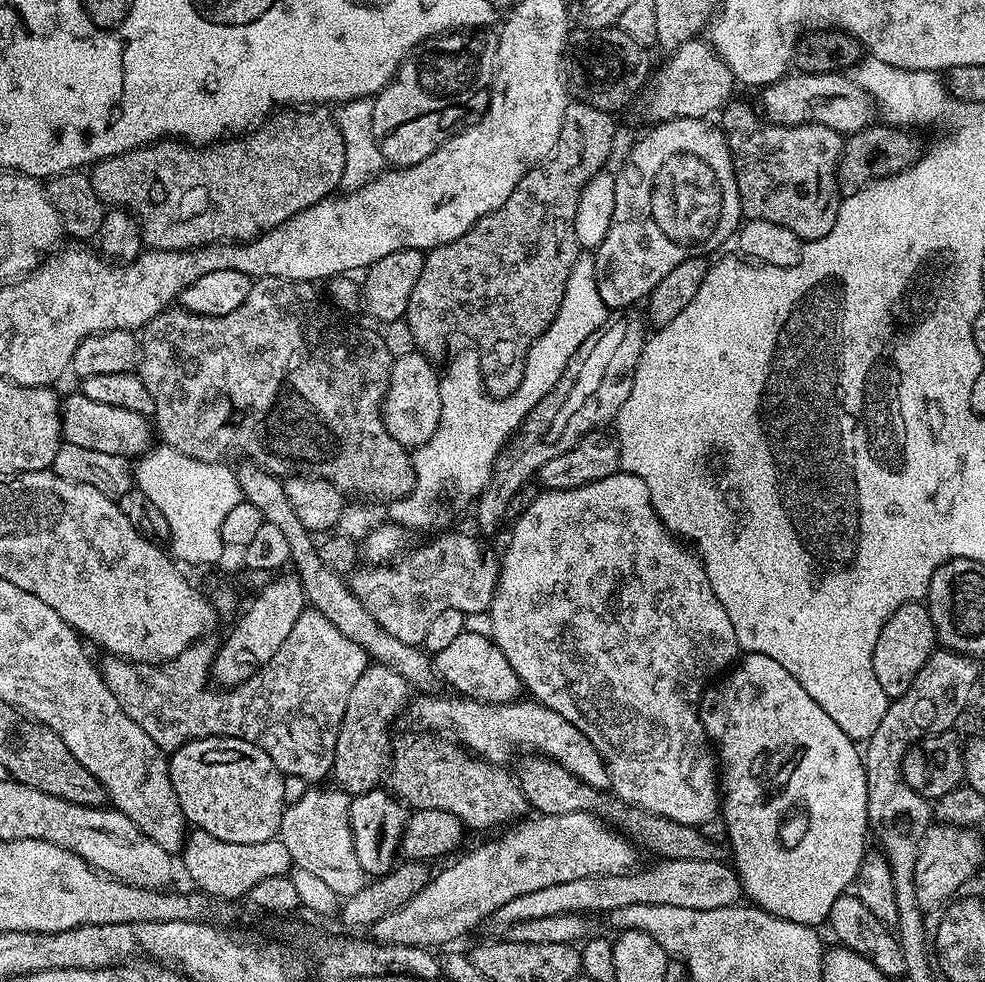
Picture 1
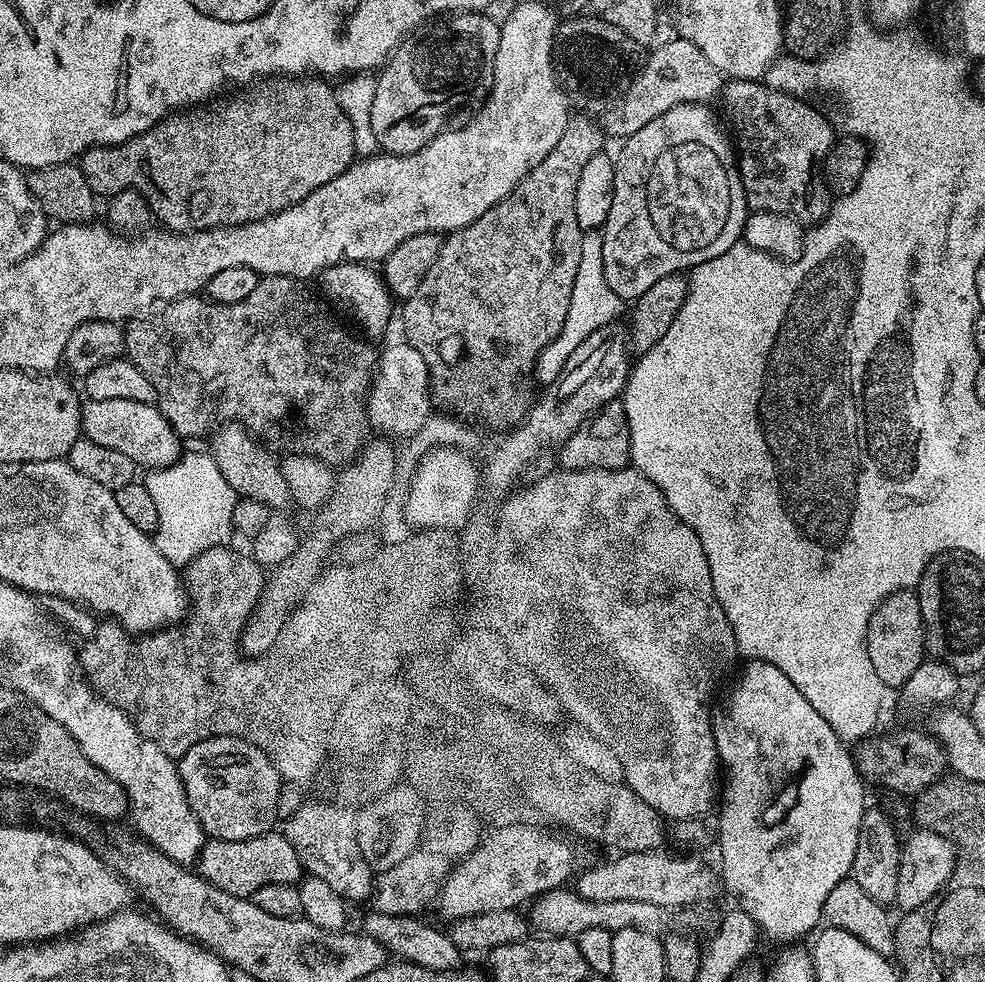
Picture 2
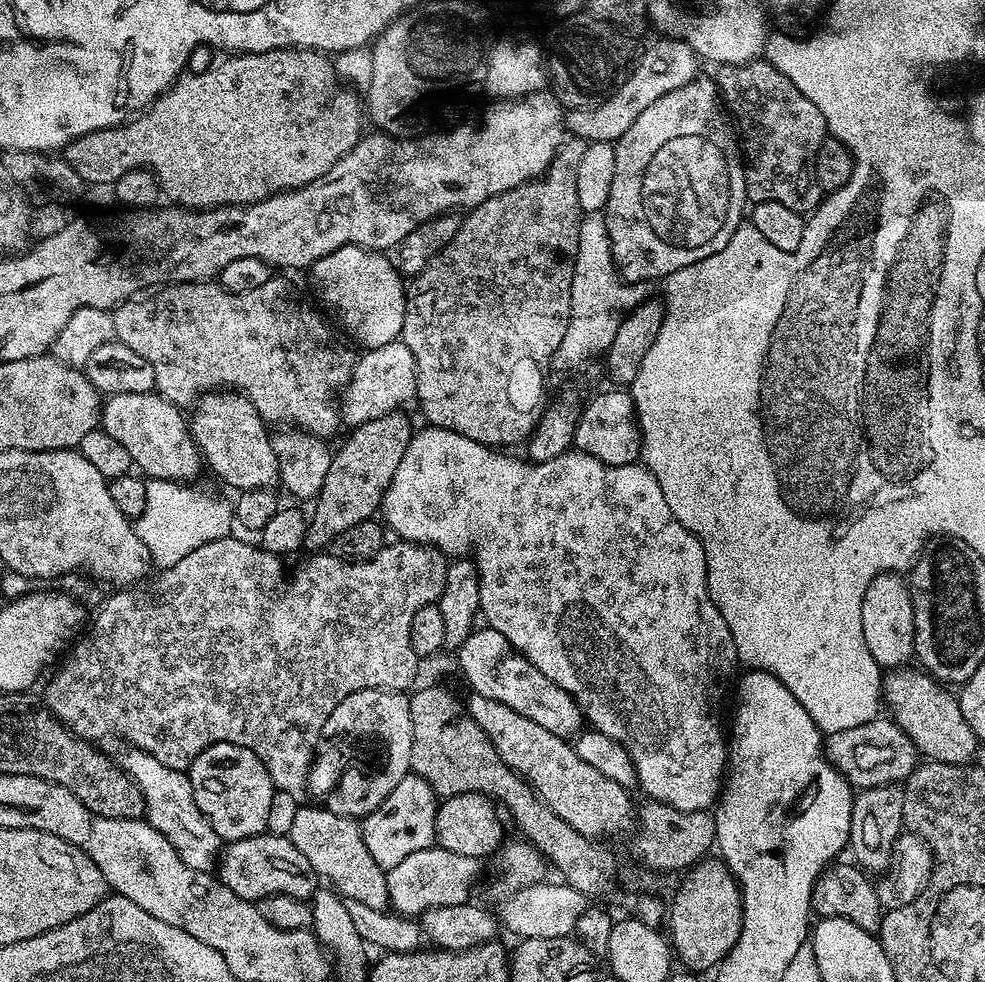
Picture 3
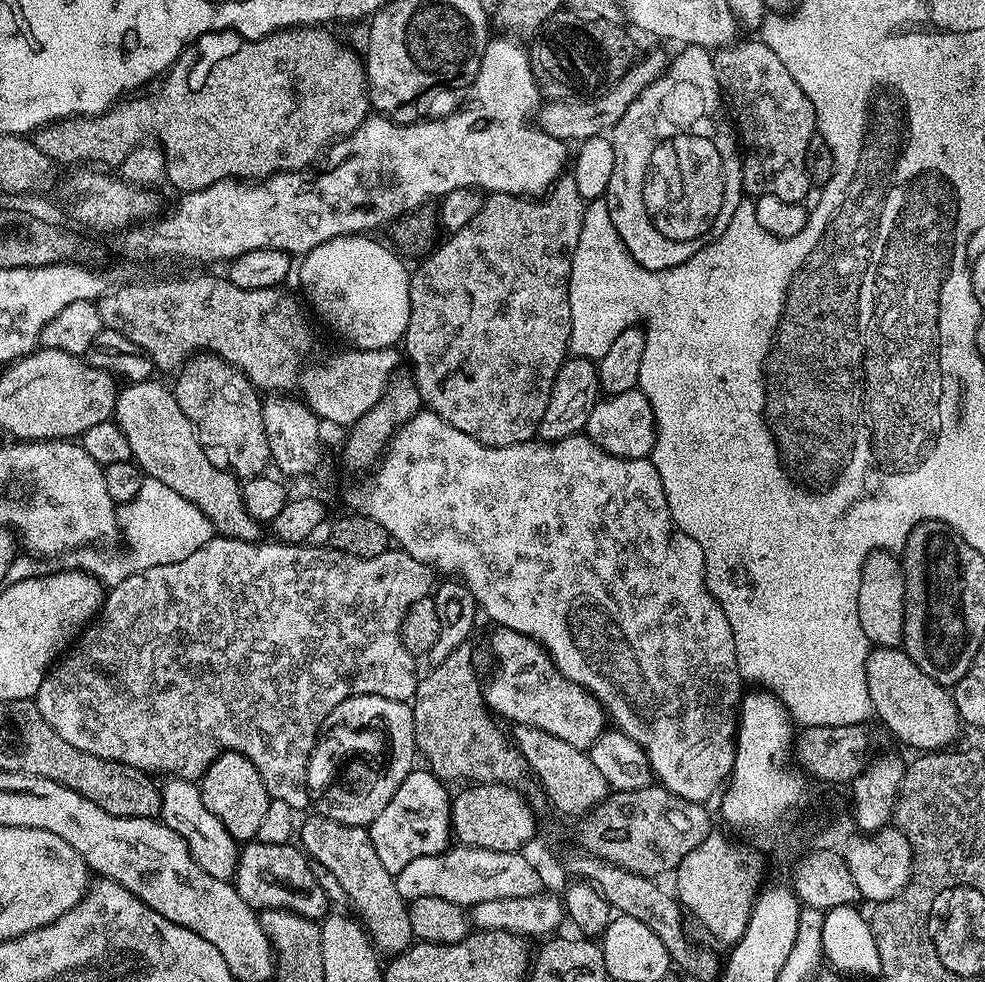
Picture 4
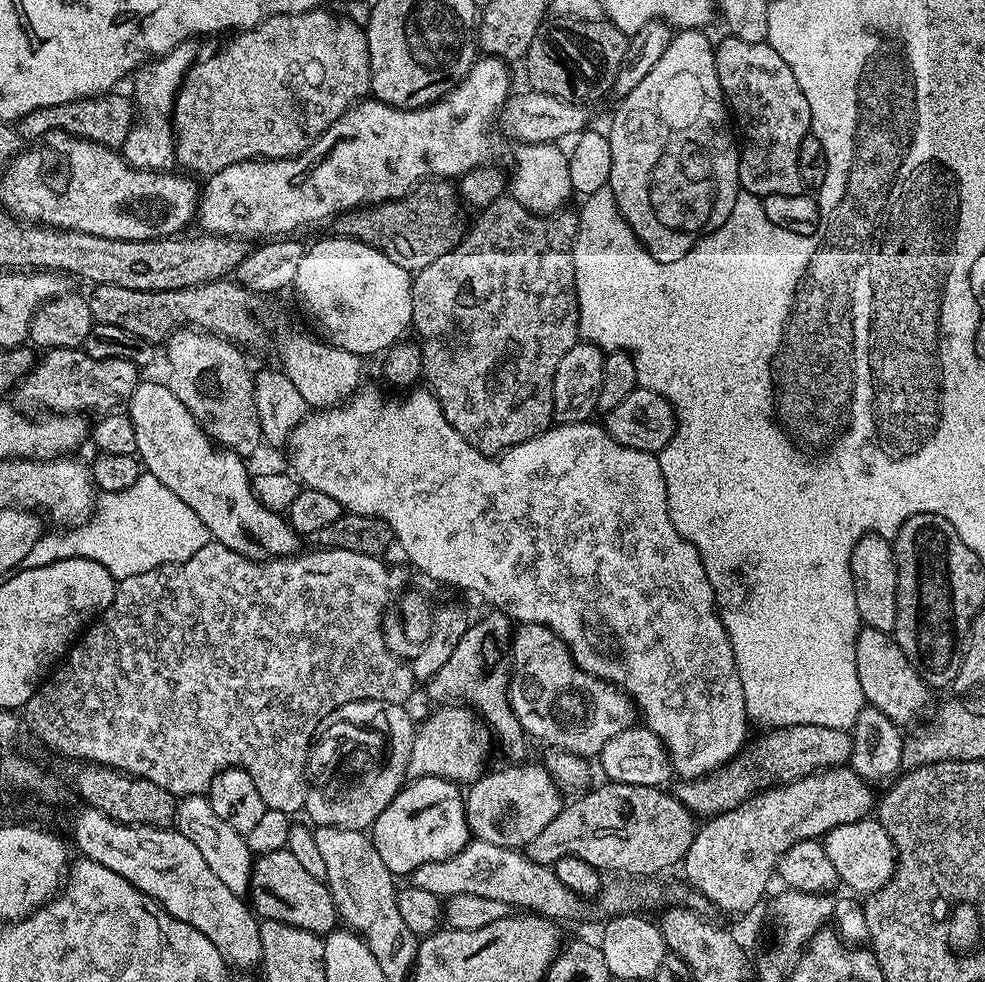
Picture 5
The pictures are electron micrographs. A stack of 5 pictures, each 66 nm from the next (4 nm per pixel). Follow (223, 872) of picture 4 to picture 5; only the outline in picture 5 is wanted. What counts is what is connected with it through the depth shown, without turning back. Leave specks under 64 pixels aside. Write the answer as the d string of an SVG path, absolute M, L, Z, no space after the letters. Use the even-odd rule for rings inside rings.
M207 795L183 797L176 806L174 828L186 838L190 838L194 846L198 846L202 858L206 858L206 866L210 866L210 871L226 887L234 890L236 896L244 898L249 895L252 887L254 854L248 849L247 839L238 830L234 830L234 826L222 822L222 818L214 814Z

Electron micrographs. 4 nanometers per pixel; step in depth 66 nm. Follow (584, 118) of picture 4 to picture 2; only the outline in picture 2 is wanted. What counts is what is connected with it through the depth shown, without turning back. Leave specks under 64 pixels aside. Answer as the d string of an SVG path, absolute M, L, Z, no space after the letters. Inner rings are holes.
M673 38L665 44L657 43L649 52L652 53L649 56L647 53L632 85L624 91L622 98L618 98L618 102L614 102L603 112L602 131L605 137L633 136L638 134L638 130L642 130L642 126L646 126L646 122L658 118L658 114L664 114L666 110L679 104L711 101L711 96L721 91L722 74L716 69L714 62L710 62L710 58L706 58L706 54L702 54L702 50L694 46L694 42Z

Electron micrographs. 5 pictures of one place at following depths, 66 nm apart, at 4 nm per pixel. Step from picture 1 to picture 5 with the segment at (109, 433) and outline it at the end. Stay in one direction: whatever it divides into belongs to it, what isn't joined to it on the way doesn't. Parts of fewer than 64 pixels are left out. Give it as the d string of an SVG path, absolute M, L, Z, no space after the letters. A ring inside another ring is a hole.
M148 379L141 382L127 402L126 415L128 415L130 422L134 426L136 456L142 465L143 471L149 476L158 478L158 482L162 482L162 486L166 486L166 490L174 490L174 494L178 494L178 498L182 498L182 502L186 502L186 506L190 506L190 510L194 510L194 514L198 514L198 518L202 518L202 526L206 526L209 537L215 543L226 546L238 554L247 556L249 560L267 560L269 558L295 556L301 551L302 545L300 544L302 544L302 537L288 525L287 519L281 513L271 512L266 506L262 506L262 502L256 497L256 492L252 489L252 476L250 475L250 471L248 472L247 466L244 465L247 464L245 457L238 455L237 452L230 452L226 448L217 446L202 430L202 426L198 426L194 414L190 414L190 410L186 410L186 406L182 406L182 402L178 402L174 390L170 390L167 383L160 382L160 384L155 384L154 381Z

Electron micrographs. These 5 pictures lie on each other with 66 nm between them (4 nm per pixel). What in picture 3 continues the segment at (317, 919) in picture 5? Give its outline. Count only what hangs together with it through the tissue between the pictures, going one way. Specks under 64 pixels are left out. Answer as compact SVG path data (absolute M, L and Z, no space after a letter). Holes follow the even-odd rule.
M265 834L231 841L218 857L218 878L238 898L253 902L270 894L290 894L290 898L311 901L318 891L318 877L306 854L287 836Z

